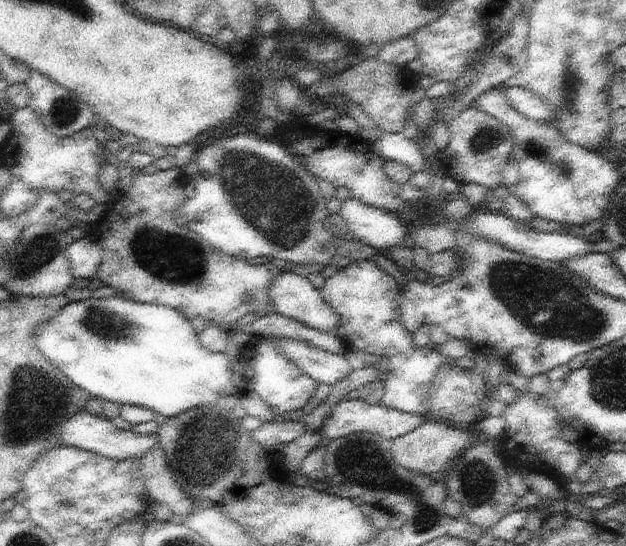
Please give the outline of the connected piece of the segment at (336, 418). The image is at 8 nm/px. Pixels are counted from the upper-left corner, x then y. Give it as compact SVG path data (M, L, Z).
M360 398L345 400L333 409L333 413L331 413L329 419L325 419L325 423L323 423L323 438L324 441L328 442L351 433L371 432L377 433L377 435L381 435L385 439L394 440L400 435L415 431L415 429L429 419L431 419L430 416L409 413L401 411L401 409L391 409L391 407L381 404L371 405Z

